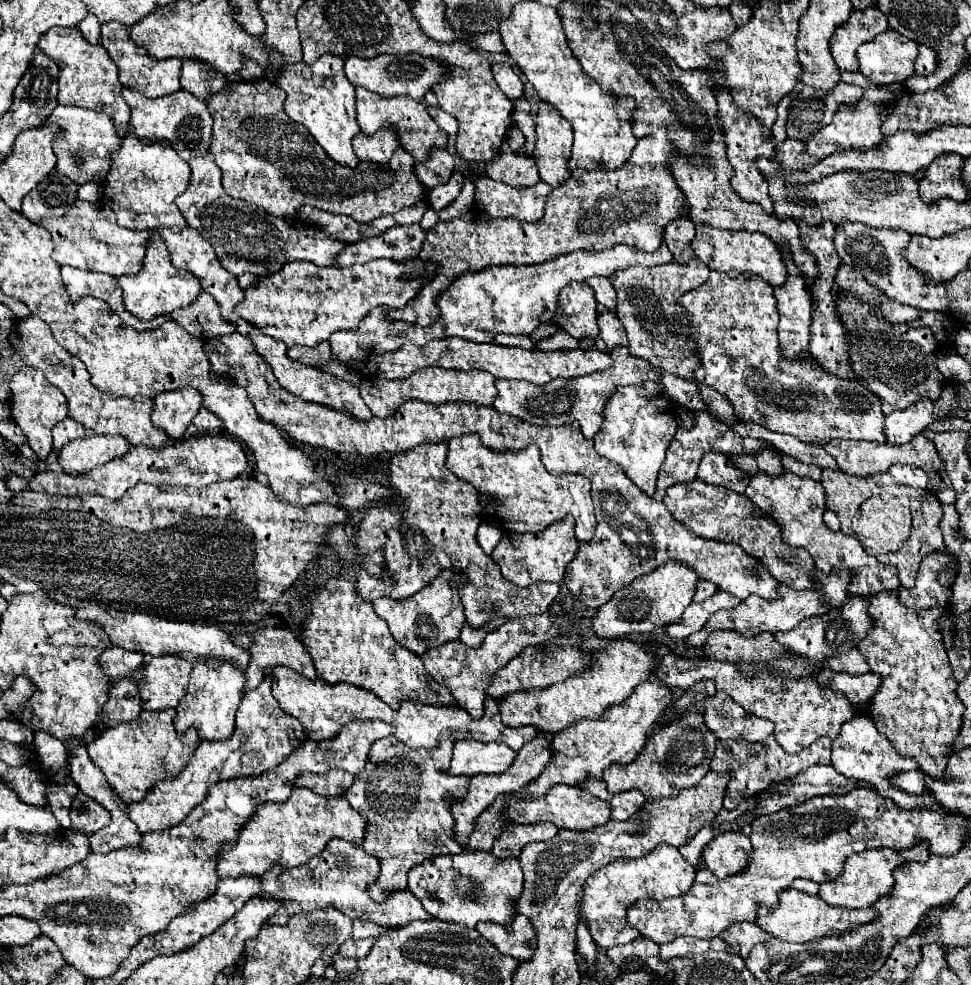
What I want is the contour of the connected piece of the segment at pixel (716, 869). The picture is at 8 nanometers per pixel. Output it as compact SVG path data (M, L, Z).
M723 832L703 848L703 860L717 878L729 878L749 866L753 846L747 836L737 832Z

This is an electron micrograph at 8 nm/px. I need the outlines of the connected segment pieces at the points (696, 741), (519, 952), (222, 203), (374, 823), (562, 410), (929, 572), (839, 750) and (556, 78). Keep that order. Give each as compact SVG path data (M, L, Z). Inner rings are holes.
M689 714L667 724L663 730L657 730L639 752L637 762L633 760L627 766L611 766L603 772L603 780L611 794L639 790L649 798L673 798L683 788L695 786L709 772L715 744L717 738L707 730L707 726L703 726L703 718L699 718L699 714Z
M523 914L515 916L511 926L499 926L493 922L479 922L475 926L481 936L485 936L501 954L515 958L517 962L531 962L537 948L535 928Z
M193 158L189 164L191 164L191 172L193 172L191 182L189 182L187 190L175 200L175 204L179 206L187 224L191 228L195 228L213 246L221 266L227 272L231 272L233 276L239 276L245 272L255 274L255 276L263 276L263 274L281 270L283 264L291 262L291 260L305 260L305 262L313 262L317 266L335 266L335 258L347 246L347 242L335 240L329 234L325 234L323 230L309 226L297 218L287 218L287 220L275 218L275 216L267 214L265 210L259 210L259 206L251 206L247 202L239 202L239 200L227 196L223 186L221 186L221 170L213 162L213 158Z
M445 734L433 750L409 748L395 736L377 740L369 750L363 774L345 790L351 808L359 810L359 814L371 822L363 850L379 860L379 876L369 886L369 894L375 902L383 902L383 894L407 890L407 872L415 864L461 850L453 834L455 820L451 806L467 796L471 780L469 776L447 776L453 744L455 736Z
M617 347L609 351L613 359L613 366L601 372L593 372L581 378L563 380L555 378L547 386L535 386L531 382L523 380L497 380L497 398L493 402L493 408L499 414L515 416L527 424L537 426L563 426L567 422L579 422L581 432L587 438L593 438L599 432L599 426L603 424L603 402L615 392L617 386L625 384L643 384L647 380L659 382L661 376L653 370L653 366L647 360L629 356L627 347Z
M931 554L921 562L921 570L917 574L917 582L911 590L897 588L901 602L911 610L921 608L935 608L935 606L949 606L951 588L943 588L937 582L939 570L953 564L953 556L949 554Z
M863 714L863 716L855 716L851 722L845 722L839 736L833 740L833 768L839 770L839 774L843 774L845 778L855 778L855 780L865 780L869 784L873 784L873 788L879 794L885 794L887 798L893 798L893 802L897 806L903 806L907 810L919 808L919 806L927 806L931 808L931 798L927 798L927 794L923 794L923 798L911 798L911 794L903 794L901 790L895 790L887 778L891 774L895 774L895 770L919 770L919 764L911 758L903 758L887 740L885 734L881 734L875 724L871 722L871 716Z
M519 2L513 6L511 16L499 24L499 30L503 36L503 44L509 50L509 56L525 74L525 78L533 84L539 98L555 106L555 110L559 110L561 116L571 122L575 142L569 170L620 168L629 159L631 150L637 144L637 138L631 132L637 102L633 98L617 98L601 90L599 84L587 78L587 74L579 66L579 60L567 46L567 38L557 10L549 6L539 6L537 2Z

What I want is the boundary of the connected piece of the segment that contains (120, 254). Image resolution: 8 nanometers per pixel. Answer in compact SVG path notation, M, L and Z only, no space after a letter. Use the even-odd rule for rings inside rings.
M77 200L71 210L61 218L47 218L39 220L39 226L51 232L53 236L53 260L61 266L73 266L87 272L103 272L109 276L123 276L123 274L137 274L143 264L145 256L145 242L151 238L153 232L139 232L121 228L117 224L115 212L103 204L89 204L83 200Z

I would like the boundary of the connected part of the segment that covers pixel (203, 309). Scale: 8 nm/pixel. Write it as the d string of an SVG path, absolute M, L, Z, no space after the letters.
M201 292L191 306L165 314L165 320L175 320L181 328L185 328L193 338L199 340L233 332L233 324L221 318L219 306L215 306L215 300L205 292Z

